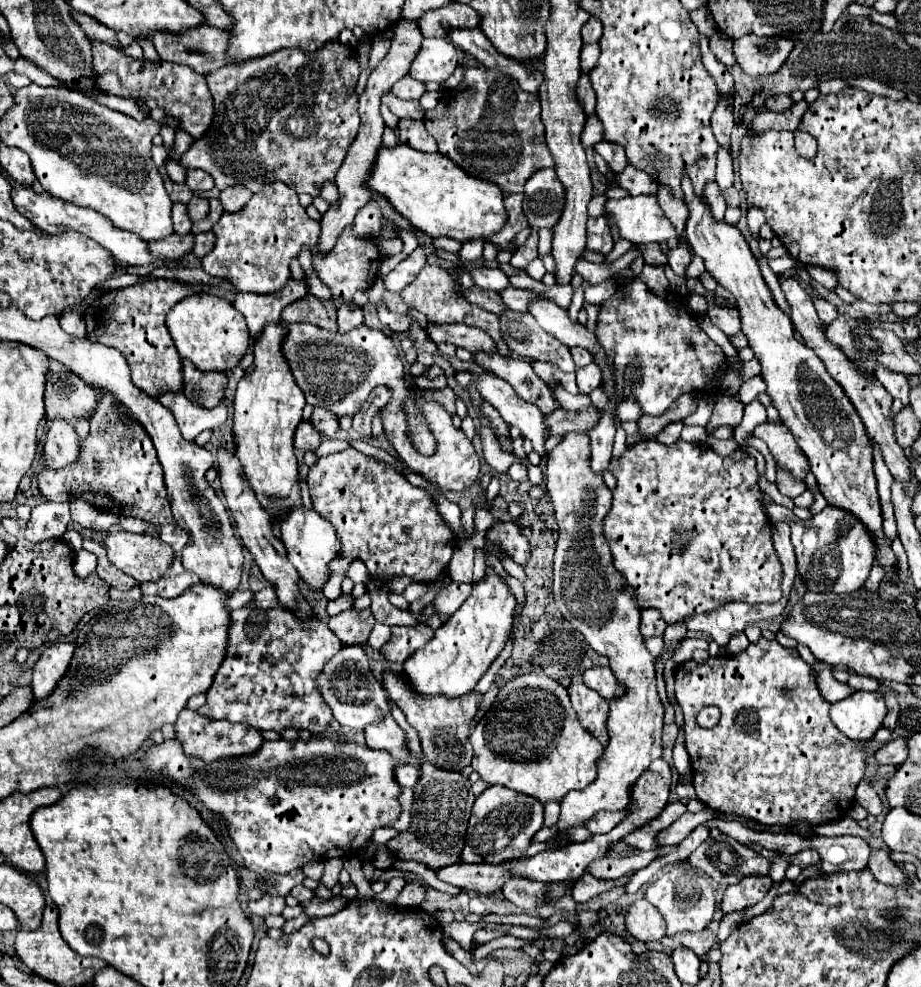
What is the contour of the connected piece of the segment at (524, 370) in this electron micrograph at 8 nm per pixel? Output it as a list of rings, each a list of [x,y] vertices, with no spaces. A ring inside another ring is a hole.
[[[472,352],[472,356],[478,366],[506,380],[522,400],[538,406],[542,414],[550,414],[556,408],[556,400],[548,384],[536,376],[530,362],[518,358],[504,358],[498,352],[494,354]]]

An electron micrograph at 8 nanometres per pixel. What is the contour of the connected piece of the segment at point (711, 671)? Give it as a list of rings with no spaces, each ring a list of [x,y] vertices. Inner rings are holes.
[[[760,638],[758,642],[750,644],[742,654],[734,656],[734,654],[718,654],[706,662],[696,662],[696,660],[688,660],[678,664],[676,668],[676,700],[678,706],[684,712],[684,722],[686,722],[686,750],[690,754],[690,762],[692,762],[692,784],[696,788],[696,796],[698,800],[702,800],[708,808],[712,808],[714,812],[720,814],[736,814],[736,816],[744,816],[744,818],[752,818],[760,824],[792,824],[796,820],[808,820],[808,822],[818,822],[818,824],[826,824],[826,822],[834,822],[840,820],[848,814],[848,810],[854,804],[854,790],[858,786],[858,782],[862,780],[864,772],[866,772],[866,760],[864,760],[864,742],[852,742],[850,738],[846,738],[844,734],[840,734],[840,730],[830,722],[828,710],[830,710],[830,702],[826,702],[822,698],[822,694],[818,692],[816,686],[816,676],[812,666],[808,666],[800,654],[796,650],[784,648],[782,644],[778,644],[776,640],[766,640]],[[704,706],[718,706],[722,710],[722,718],[720,722],[710,728],[704,730],[696,724],[696,714],[704,708]]]

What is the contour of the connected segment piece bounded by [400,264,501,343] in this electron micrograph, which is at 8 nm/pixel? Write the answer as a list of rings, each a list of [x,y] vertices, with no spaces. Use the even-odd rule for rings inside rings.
[[[426,266],[418,278],[408,284],[400,296],[404,300],[406,306],[410,308],[416,308],[420,314],[424,314],[430,322],[445,322],[445,324],[451,324],[456,322],[468,322],[468,324],[473,324],[474,327],[484,330],[496,343],[496,340],[500,340],[500,328],[499,328],[499,317],[495,314],[490,313],[489,319],[480,318],[479,315],[482,315],[482,309],[478,306],[468,304],[460,294],[454,294],[458,292],[456,284],[454,284],[454,276],[450,272],[446,272],[444,268],[440,266]],[[472,320],[475,320],[472,322]]]

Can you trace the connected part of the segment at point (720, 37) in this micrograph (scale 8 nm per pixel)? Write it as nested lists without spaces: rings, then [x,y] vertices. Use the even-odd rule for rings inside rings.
[[[716,32],[712,38],[710,38],[710,50],[714,52],[714,56],[726,64],[726,66],[732,66],[736,64],[736,58],[732,54],[732,40],[726,38],[726,34],[722,32]]]

